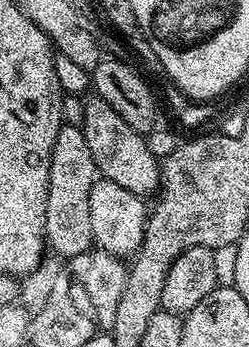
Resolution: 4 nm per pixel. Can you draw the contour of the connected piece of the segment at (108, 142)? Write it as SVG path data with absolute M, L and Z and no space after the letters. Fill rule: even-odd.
M99 98L85 100L81 129L87 138L87 146L91 149L91 158L95 158L98 173L104 179L123 186L123 190L131 190L131 194L142 198L156 193L159 188L159 160L148 148L146 137L142 133L131 130L107 102Z

